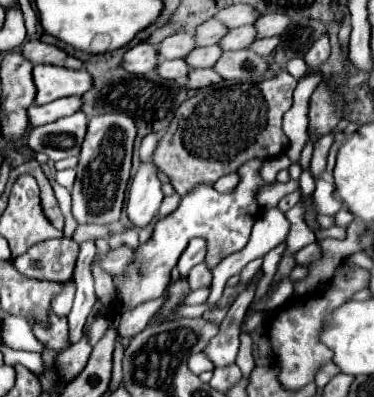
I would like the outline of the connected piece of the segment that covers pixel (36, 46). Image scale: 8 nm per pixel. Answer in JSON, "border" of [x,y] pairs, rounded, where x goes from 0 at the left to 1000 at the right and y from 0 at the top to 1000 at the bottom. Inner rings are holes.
{"border":[[[72,101],[56,116],[56,131],[88,161],[142,161],[142,166],[174,166],[174,171],[201,171],[201,176],[227,166],[217,151],[179,136],[174,126],[163,126],[142,111],[120,111],[110,101]]]}

